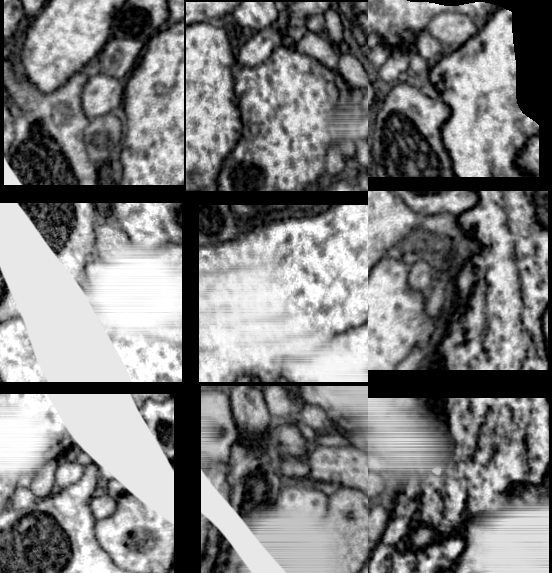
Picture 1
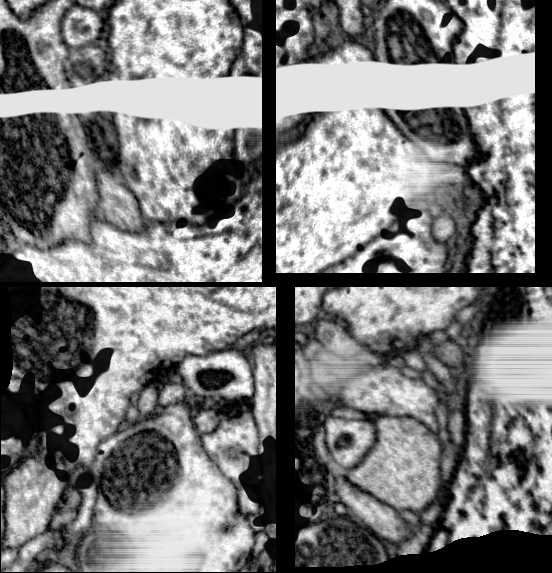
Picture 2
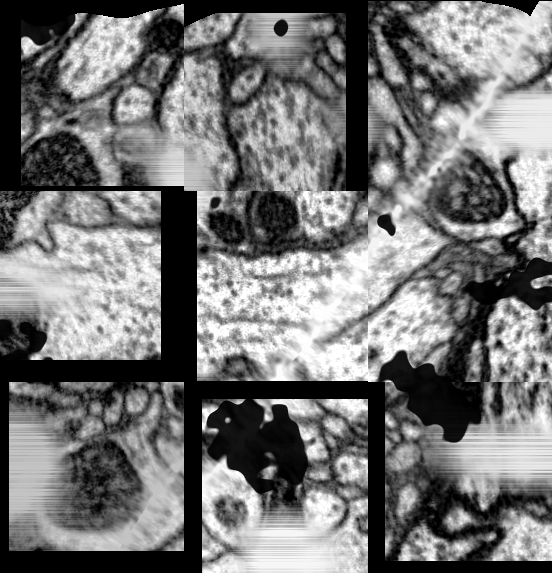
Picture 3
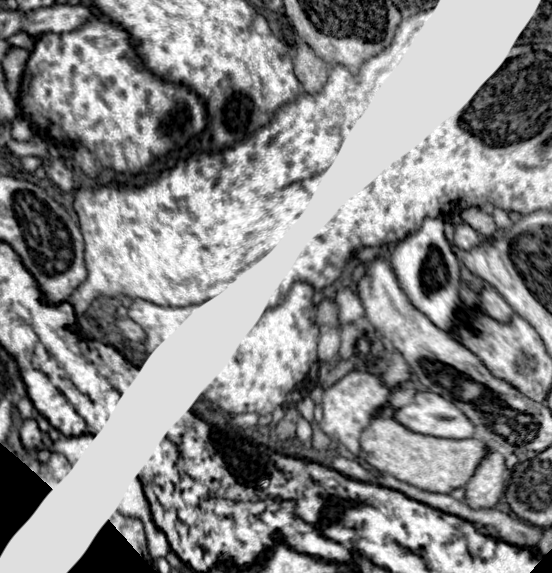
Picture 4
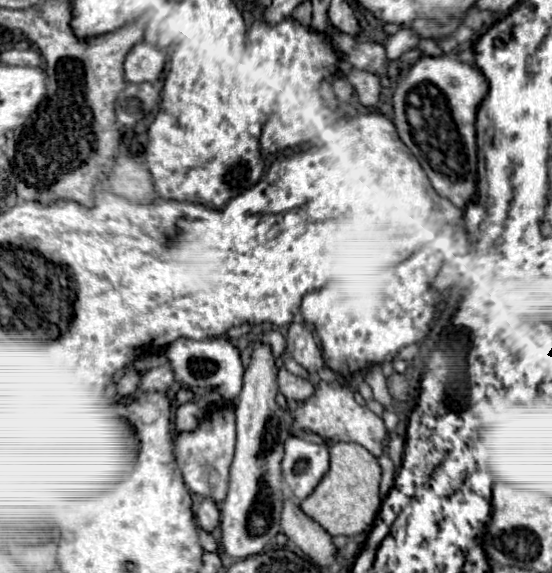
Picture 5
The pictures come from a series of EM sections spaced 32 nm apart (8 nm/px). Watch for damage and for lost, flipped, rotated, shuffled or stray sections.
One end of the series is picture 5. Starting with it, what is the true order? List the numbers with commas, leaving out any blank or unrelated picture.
5, 2, 4, 1, 3

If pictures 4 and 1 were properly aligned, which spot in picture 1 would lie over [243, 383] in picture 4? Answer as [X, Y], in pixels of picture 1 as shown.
[376, 339]

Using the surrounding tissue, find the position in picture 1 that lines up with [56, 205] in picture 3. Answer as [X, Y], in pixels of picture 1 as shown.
[92, 245]

